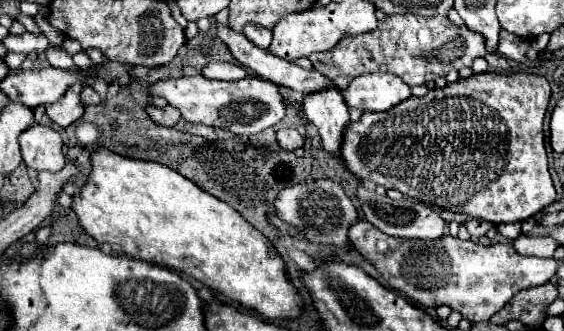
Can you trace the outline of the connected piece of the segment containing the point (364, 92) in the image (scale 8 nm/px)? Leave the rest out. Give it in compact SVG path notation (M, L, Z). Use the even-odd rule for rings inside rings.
M368 73L356 77L348 89L338 89L348 107L364 111L386 111L412 93L410 87L394 73Z

